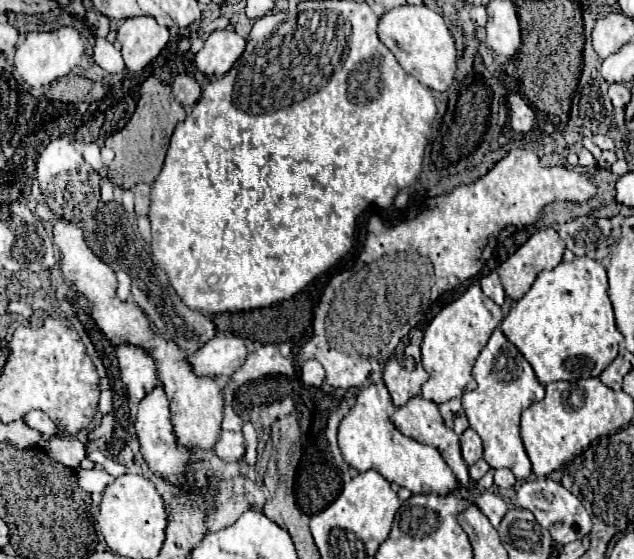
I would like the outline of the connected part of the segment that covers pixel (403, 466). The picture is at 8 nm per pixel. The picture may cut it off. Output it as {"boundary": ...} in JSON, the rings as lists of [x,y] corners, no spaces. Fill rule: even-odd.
{"boundary":[[[372,383],[360,391],[354,407],[348,411],[348,415],[340,421],[338,427],[338,447],[342,451],[344,461],[358,471],[374,469],[390,483],[406,487],[412,493],[446,495],[456,491],[456,477],[450,467],[442,461],[440,453],[430,445],[422,445],[402,435],[394,427],[394,423],[390,421],[390,413],[394,413],[394,409],[396,407],[392,405],[384,383]]]}

